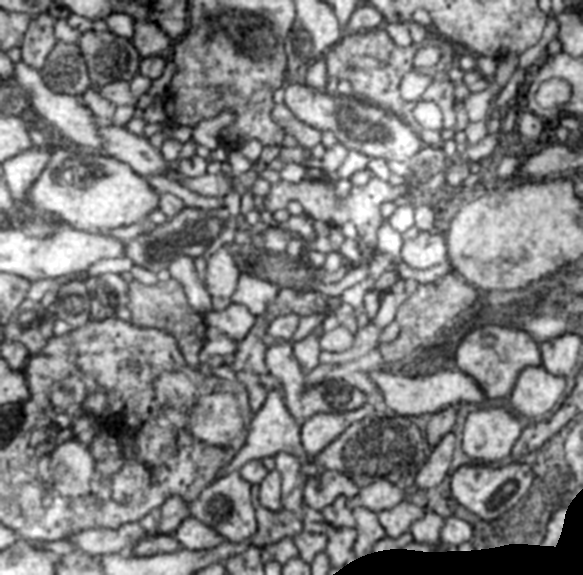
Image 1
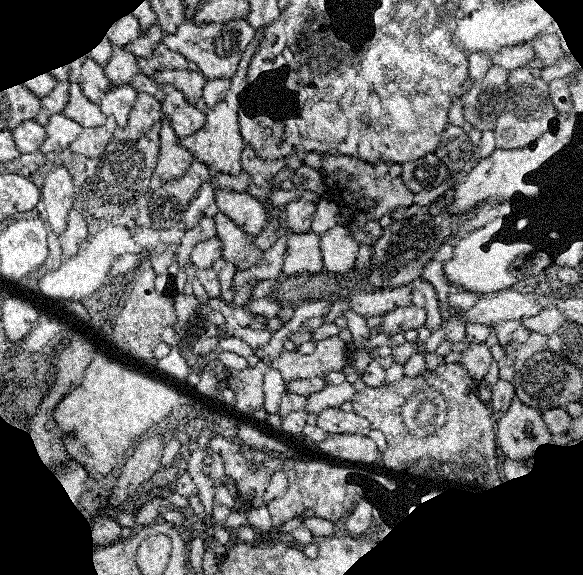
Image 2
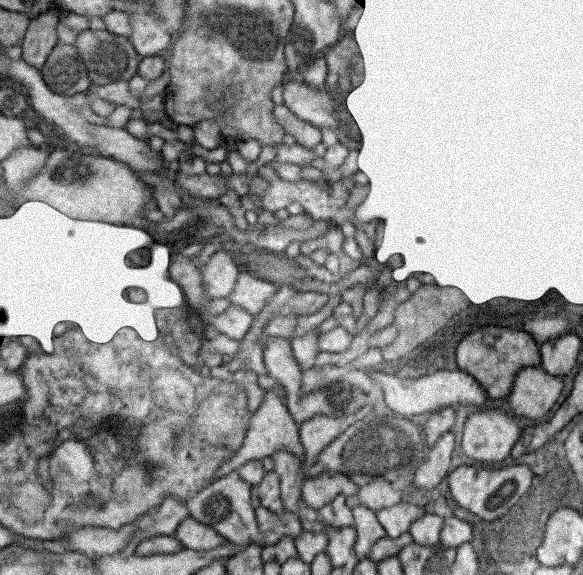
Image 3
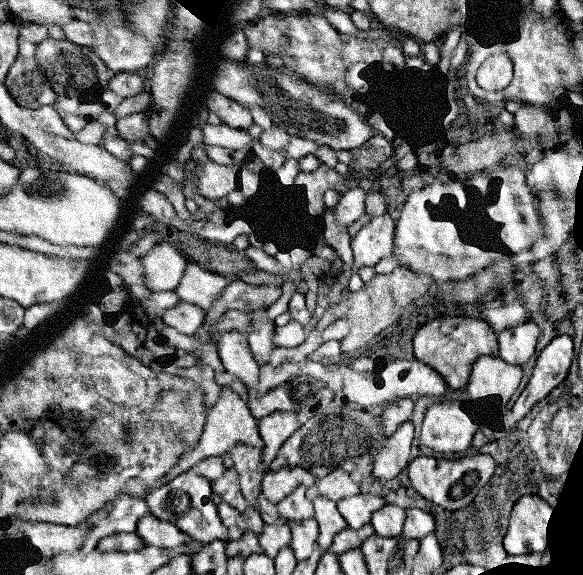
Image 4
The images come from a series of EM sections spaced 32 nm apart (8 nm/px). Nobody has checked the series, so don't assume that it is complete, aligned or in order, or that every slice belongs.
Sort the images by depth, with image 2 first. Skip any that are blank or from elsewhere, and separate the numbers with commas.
2, 4, 3, 1

